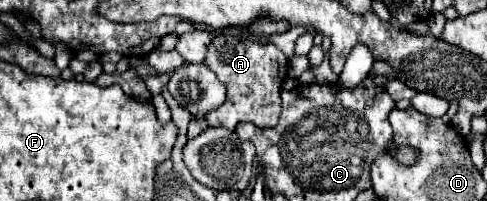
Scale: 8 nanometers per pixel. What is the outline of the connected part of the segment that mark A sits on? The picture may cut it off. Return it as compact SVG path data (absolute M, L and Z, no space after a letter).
M257 17L257 21L253 21L251 27L247 29L247 33L249 33L247 37L239 37L239 35L225 37L223 35L223 37L215 37L211 41L207 57L205 57L205 65L211 71L215 71L219 81L227 87L225 105L221 105L221 107L209 111L209 115L205 115L205 119L211 127L225 127L225 129L233 131L235 125L241 121L251 121L257 127L277 125L279 111L281 111L279 91L287 77L285 75L287 59L279 47L273 43L261 43L257 37L259 35L263 35L263 37L279 35L279 33L285 33L287 29L289 29L287 21L273 21L271 17Z

